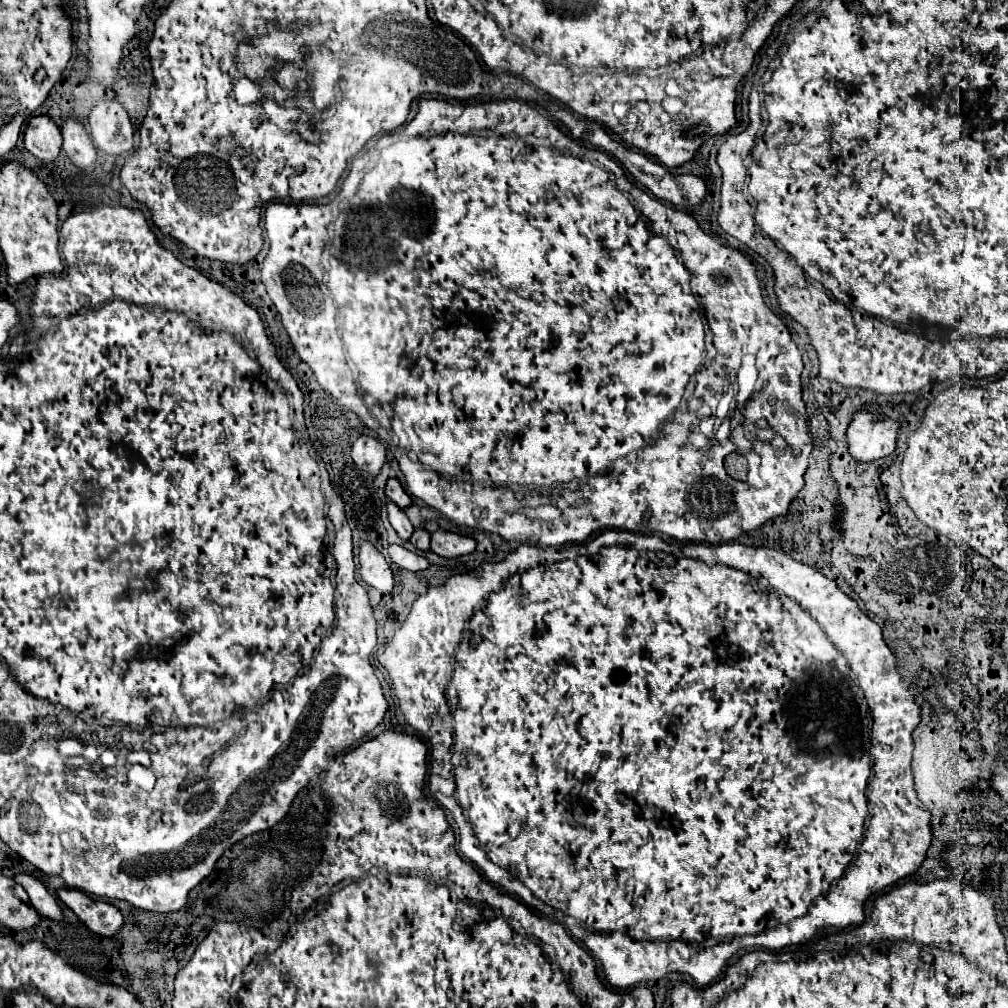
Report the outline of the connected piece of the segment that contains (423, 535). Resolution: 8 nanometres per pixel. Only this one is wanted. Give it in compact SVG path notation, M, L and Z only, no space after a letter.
M424 528L414 530L414 534L412 534L410 542L412 542L416 548L424 550L424 552L426 552L426 550L430 550L430 534L428 534Z

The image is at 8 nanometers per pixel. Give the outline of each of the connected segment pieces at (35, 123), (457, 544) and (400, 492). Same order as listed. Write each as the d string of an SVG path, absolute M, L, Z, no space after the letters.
M48 114L32 116L24 130L24 146L42 162L52 162L62 148L62 132Z
M436 530L432 534L432 552L444 558L454 558L454 556L464 556L476 550L476 540L470 536L460 536L454 532L446 530Z
M388 478L386 482L386 496L396 502L400 508L408 508L412 504L412 498L404 492L402 484L398 482L398 478Z

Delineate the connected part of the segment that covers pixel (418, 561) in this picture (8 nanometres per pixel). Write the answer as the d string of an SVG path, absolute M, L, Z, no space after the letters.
M392 544L388 548L388 554L390 554L392 562L398 564L400 568L406 568L406 570L412 570L412 572L428 568L428 560L424 556L420 556L416 552L410 552L408 548L404 548L400 544Z

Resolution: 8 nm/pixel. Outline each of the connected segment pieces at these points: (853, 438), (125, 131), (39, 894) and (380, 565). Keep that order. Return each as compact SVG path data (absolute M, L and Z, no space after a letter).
M856 412L848 426L848 448L856 460L870 462L884 458L896 448L900 422L892 418L878 418L872 412Z
M98 100L88 114L94 142L106 154L122 154L132 150L132 124L124 106L116 100Z
M18 874L18 876L14 876L14 880L28 892L32 906L40 914L44 914L44 916L48 916L52 920L62 920L62 910L60 910L58 902L54 900L52 894L48 894L48 890L44 888L42 882L38 882L36 878L32 878L28 874Z
M368 540L362 542L360 546L360 574L368 586L380 592L390 592L394 586L390 564L378 552L378 548Z

